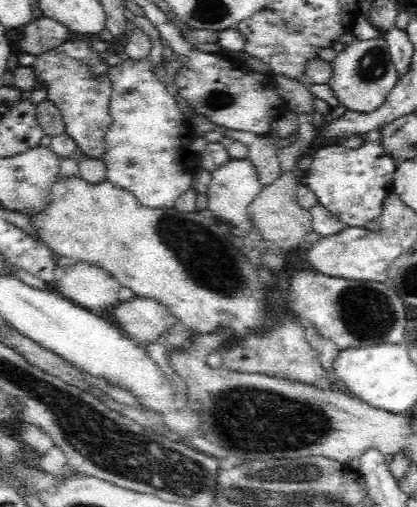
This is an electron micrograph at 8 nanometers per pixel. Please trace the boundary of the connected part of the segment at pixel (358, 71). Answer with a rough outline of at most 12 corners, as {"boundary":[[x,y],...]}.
{"boundary":[[382,36],[353,40],[331,65],[346,110],[377,110],[400,79]]}

